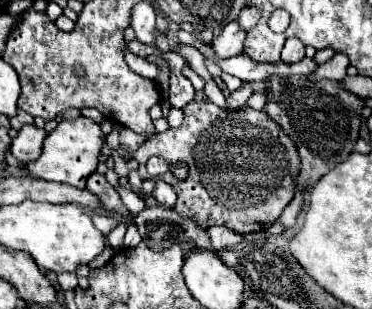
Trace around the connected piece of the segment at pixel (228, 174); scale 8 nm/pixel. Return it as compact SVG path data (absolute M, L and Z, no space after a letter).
M200 99L188 103L182 111L184 121L178 129L156 133L136 151L120 145L118 155L136 159L142 179L150 179L144 165L152 155L166 159L168 165L184 161L190 169L184 181L174 175L160 175L156 179L168 183L176 191L178 203L173 209L192 215L204 229L212 225L224 225L236 233L268 229L294 197L296 177L300 173L296 145L264 111L226 111Z

